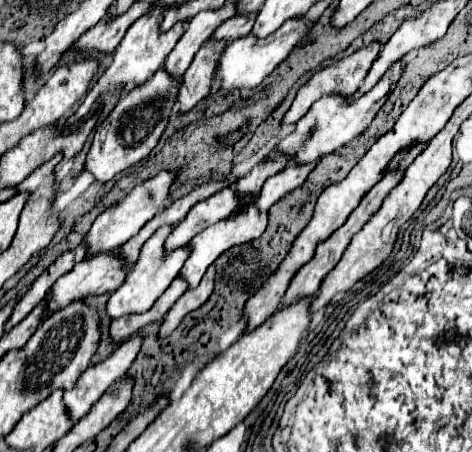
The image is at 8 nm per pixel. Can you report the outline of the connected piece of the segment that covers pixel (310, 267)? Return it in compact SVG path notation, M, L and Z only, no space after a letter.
M421 143L421 145L417 145L417 147L413 147L411 151L409 151L409 155L405 157L405 161L401 161L401 165L399 165L399 171L393 171L393 173L387 173L377 185L373 185L373 189L361 199L361 205L349 215L349 219L329 237L329 239L325 239L323 243L319 243L317 245L317 251L315 251L315 257L309 261L309 263L305 263L299 271L297 271L297 277L293 277L293 281L291 281L291 285L289 285L289 289L287 289L287 293L285 293L285 297L283 297L283 305L291 305L293 301L297 301L297 299L305 299L305 297L315 297L315 293L319 291L319 285L321 285L321 281L325 279L325 275L341 261L341 257L343 257L343 251L347 249L347 245L351 243L351 239L353 239L353 235L355 233L359 233L361 229L363 229L363 225L369 221L369 217L373 217L373 213L377 213L377 209L381 207L381 201L389 195L389 191L401 181L401 177L403 177L403 171L409 167L409 163L417 157L417 153L421 153L423 151L423 147L425 147L425 143Z

